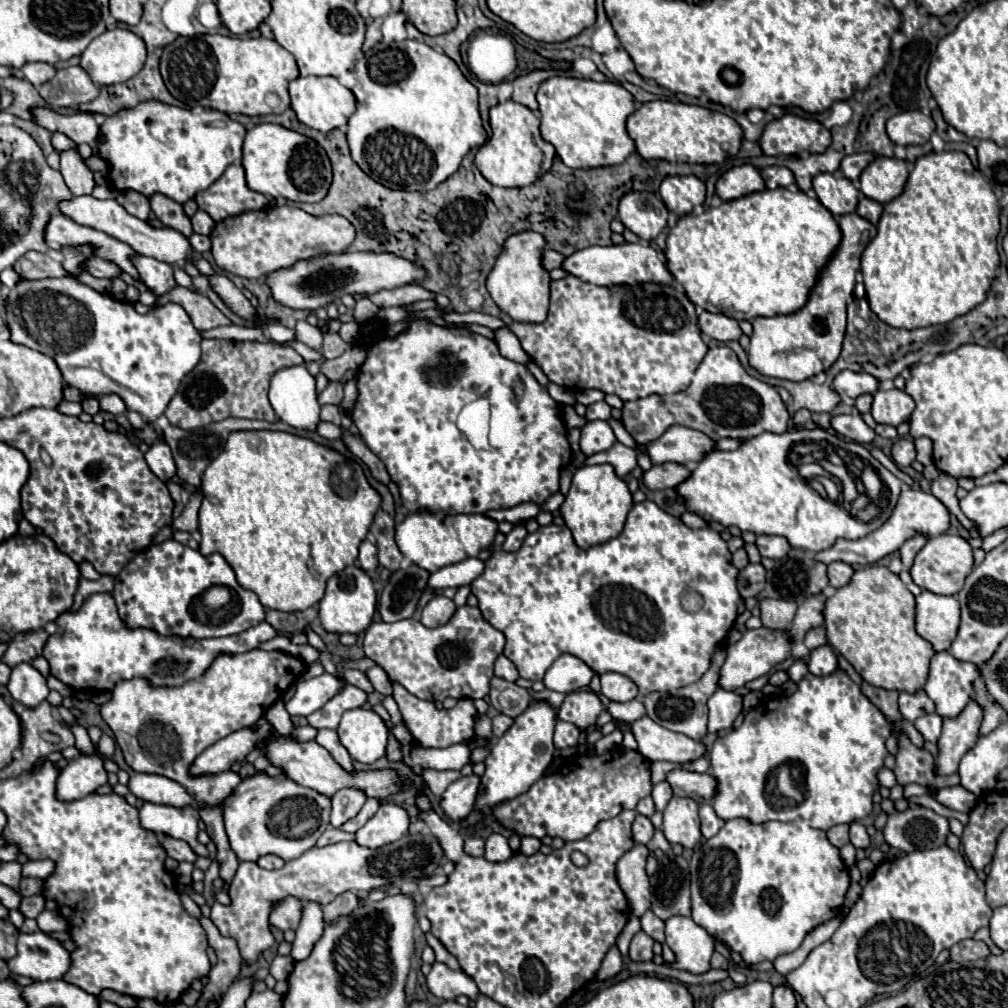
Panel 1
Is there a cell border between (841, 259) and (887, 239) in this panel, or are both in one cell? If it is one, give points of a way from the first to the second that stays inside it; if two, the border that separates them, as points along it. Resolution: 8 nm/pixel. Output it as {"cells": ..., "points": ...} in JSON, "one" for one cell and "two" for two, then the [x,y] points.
{"cells":"two","points":[[859,271],[861,268],[861,257],[866,246],[874,239],[874,236],[877,236],[877,225]]}

